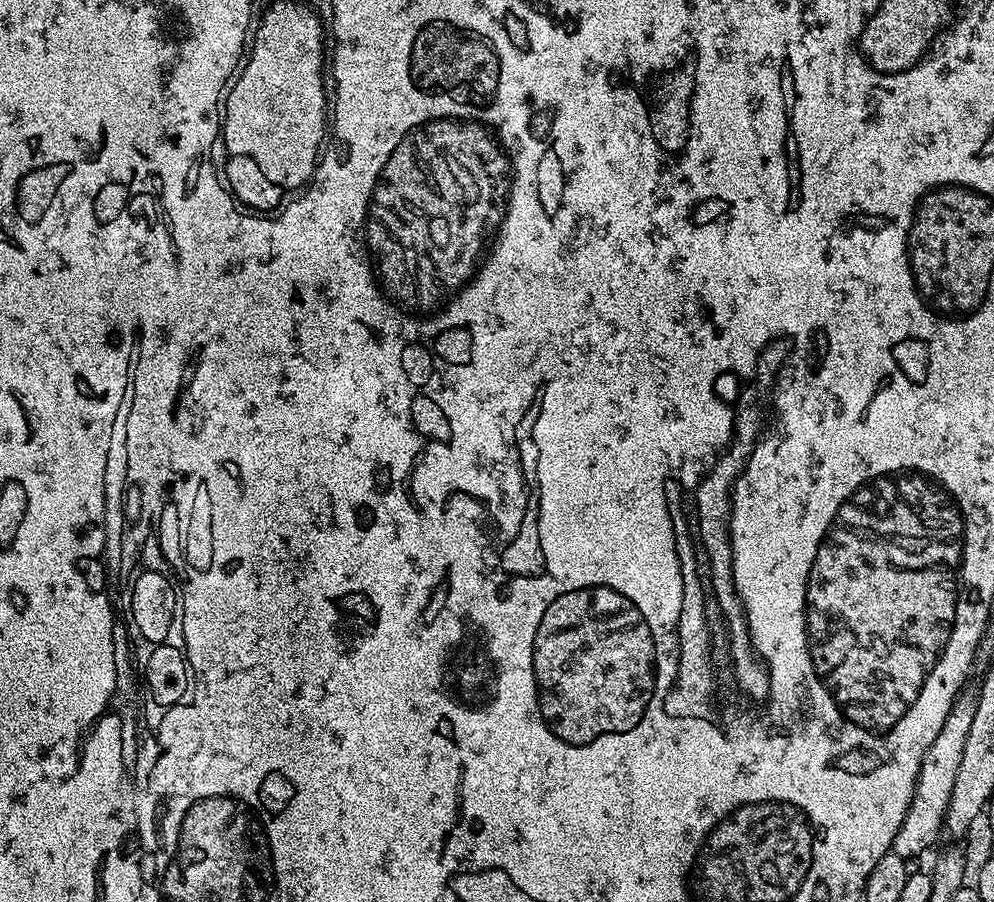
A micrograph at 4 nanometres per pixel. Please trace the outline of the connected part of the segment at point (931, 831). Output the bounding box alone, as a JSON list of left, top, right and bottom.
[892,692,975,862]

